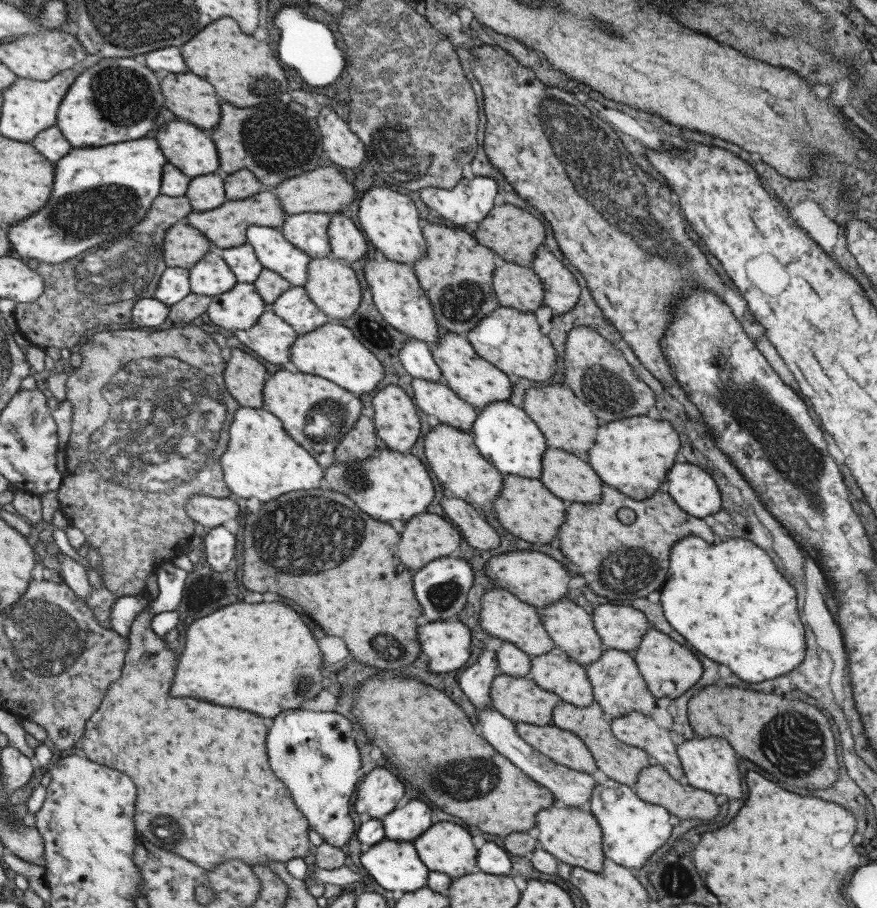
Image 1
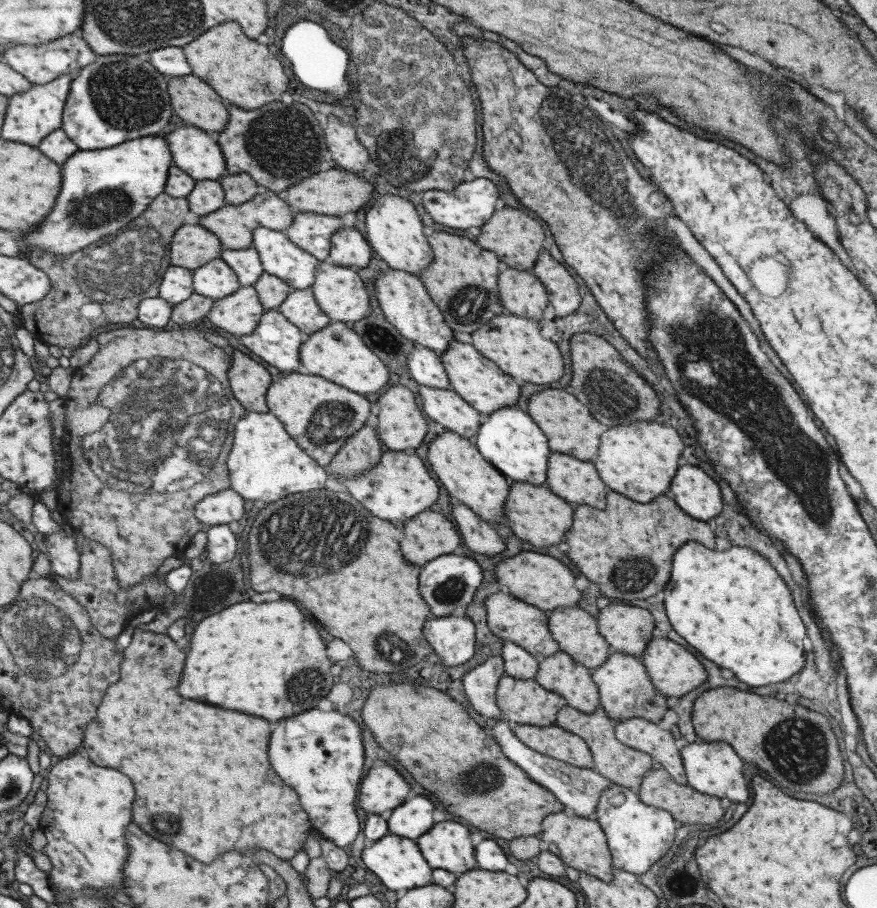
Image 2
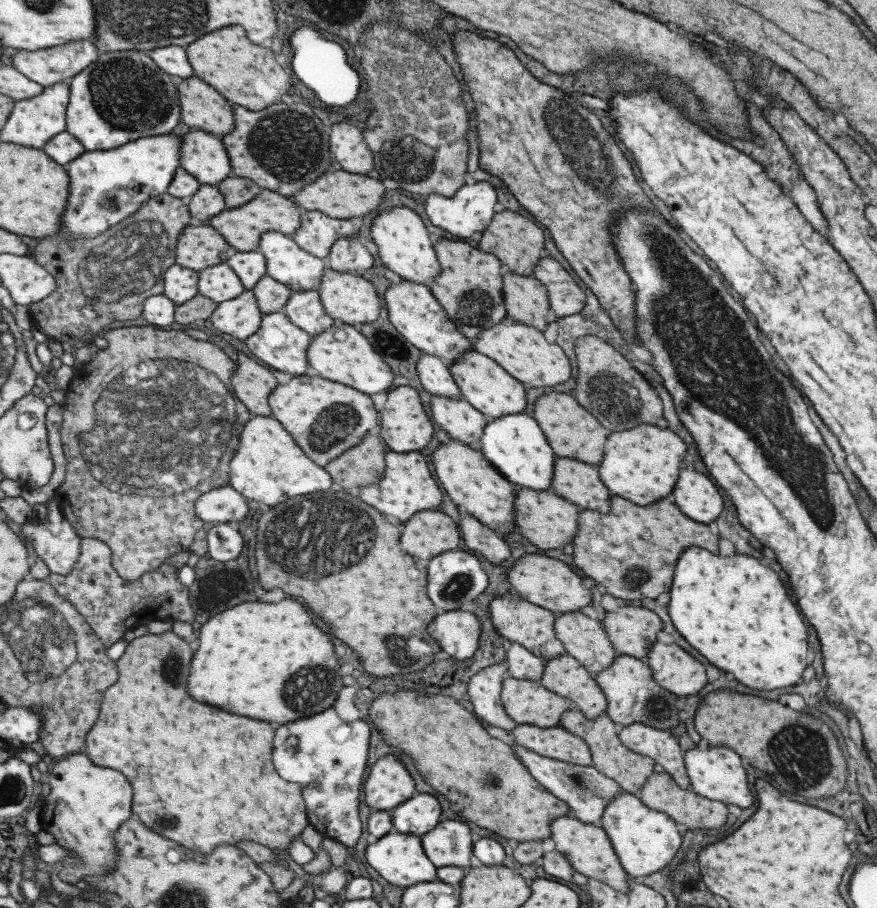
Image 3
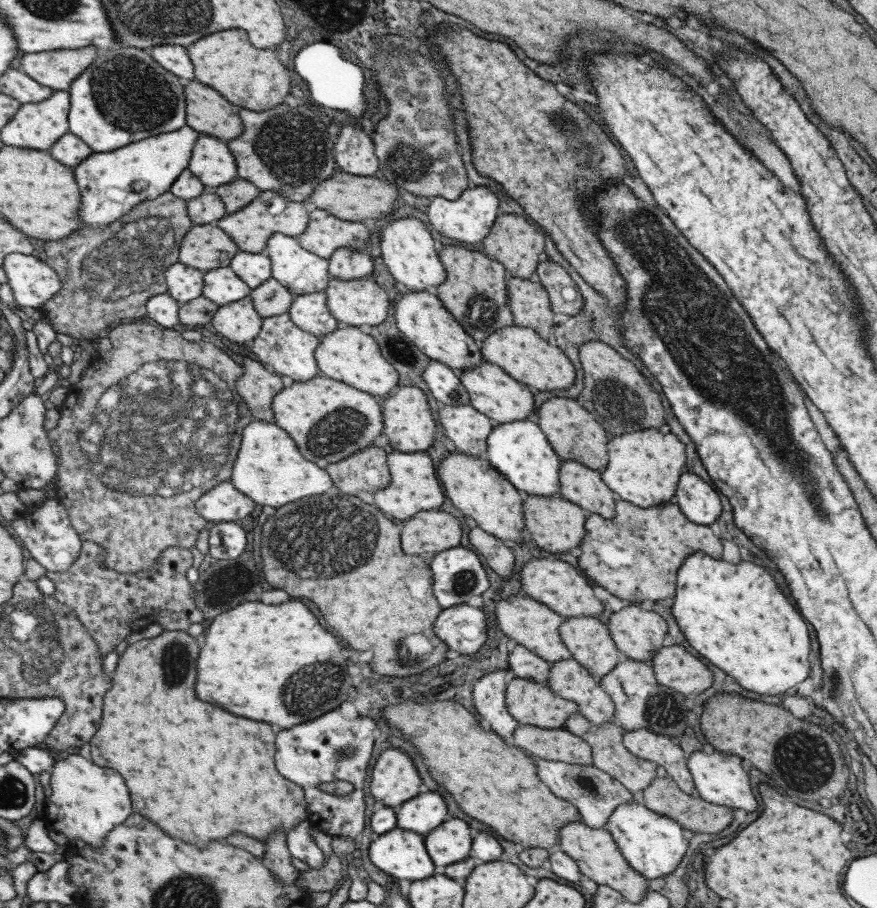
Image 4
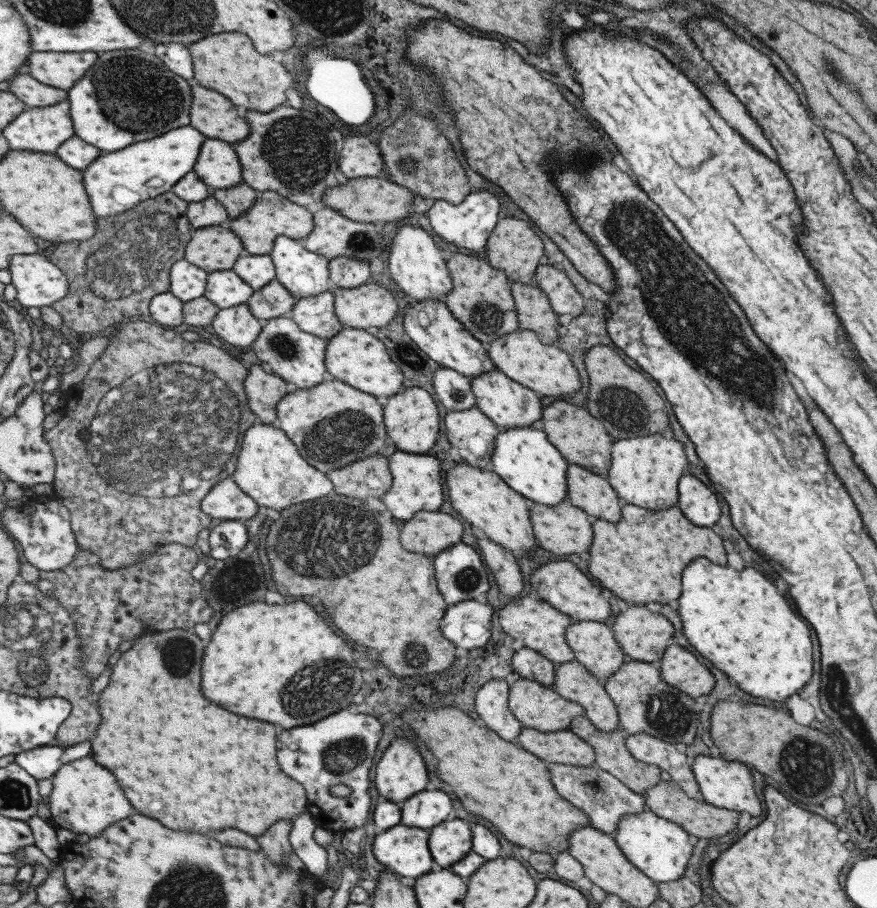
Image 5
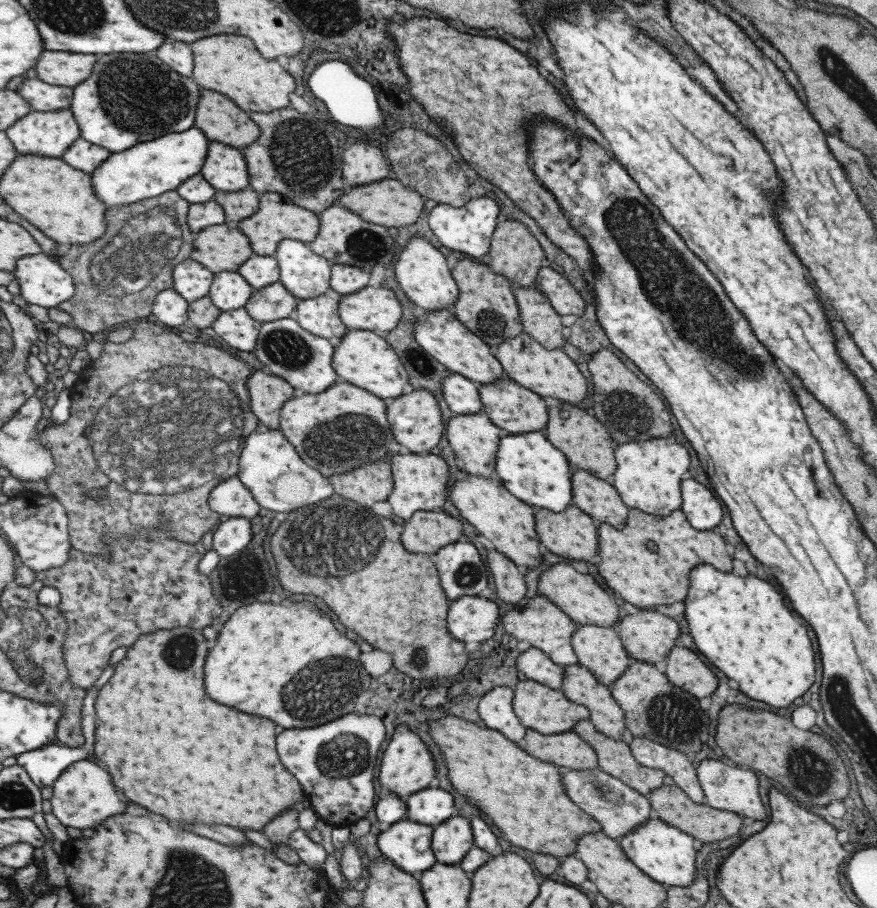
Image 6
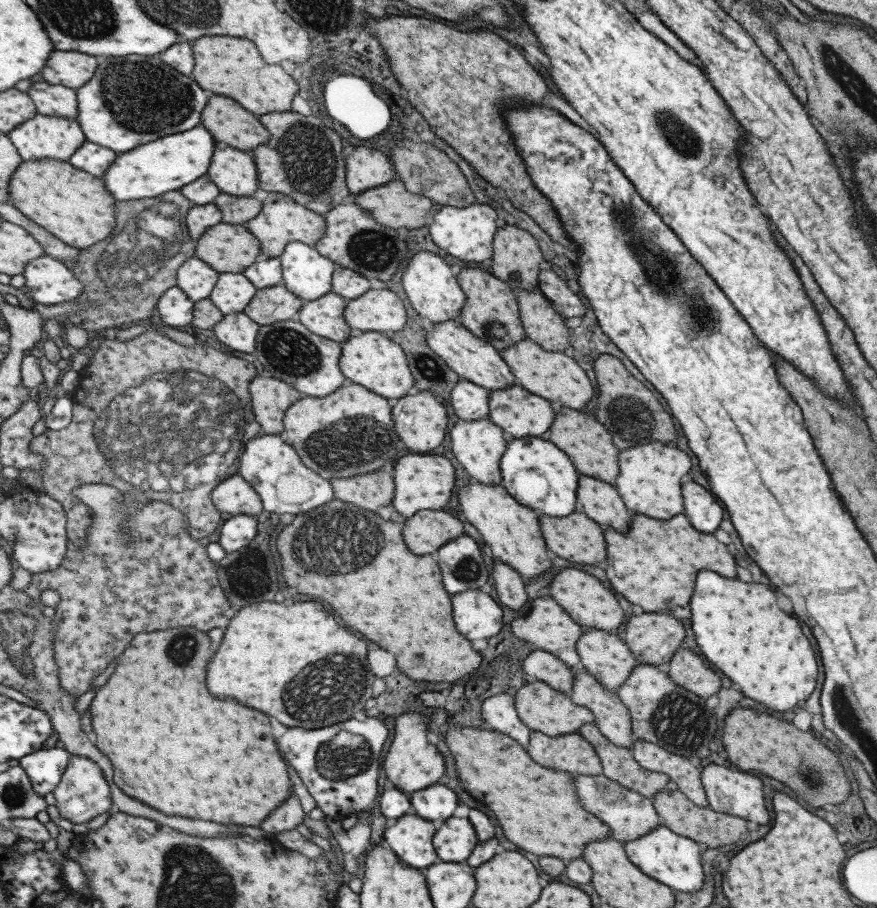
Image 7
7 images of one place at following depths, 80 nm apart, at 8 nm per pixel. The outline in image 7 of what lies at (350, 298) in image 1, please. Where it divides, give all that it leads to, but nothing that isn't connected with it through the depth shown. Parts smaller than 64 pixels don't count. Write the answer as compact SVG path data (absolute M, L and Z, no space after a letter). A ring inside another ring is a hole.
M369 289L359 298L345 300L344 319L354 332L391 334L406 323L402 300L387 289Z

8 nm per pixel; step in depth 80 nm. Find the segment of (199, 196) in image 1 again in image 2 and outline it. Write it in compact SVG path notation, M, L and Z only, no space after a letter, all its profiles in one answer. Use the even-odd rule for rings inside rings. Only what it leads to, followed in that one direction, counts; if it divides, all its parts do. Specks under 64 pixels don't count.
M219 179L195 181L193 189L187 194L186 202L188 210L197 216L205 216L221 208L225 203Z

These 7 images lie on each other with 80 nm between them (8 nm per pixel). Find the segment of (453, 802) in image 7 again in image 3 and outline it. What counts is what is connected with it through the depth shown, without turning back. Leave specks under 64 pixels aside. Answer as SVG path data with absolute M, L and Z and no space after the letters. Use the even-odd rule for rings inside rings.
M417 793L389 813L393 830L420 837L437 826L441 808L430 794Z

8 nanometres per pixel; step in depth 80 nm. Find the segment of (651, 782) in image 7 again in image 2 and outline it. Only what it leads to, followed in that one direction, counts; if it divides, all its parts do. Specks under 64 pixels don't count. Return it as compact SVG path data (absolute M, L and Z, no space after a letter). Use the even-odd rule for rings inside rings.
M566 704L557 711L555 725L585 741L592 754L593 769L602 777L609 779L612 784L635 791L641 784L643 775L651 769L652 757L621 744L615 738L614 726L616 722L604 713L601 706L597 707L591 714L585 714Z

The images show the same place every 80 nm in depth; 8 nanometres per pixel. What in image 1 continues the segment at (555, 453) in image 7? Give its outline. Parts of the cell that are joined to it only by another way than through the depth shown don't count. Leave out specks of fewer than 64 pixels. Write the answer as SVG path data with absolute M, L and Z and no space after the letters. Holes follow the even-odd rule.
M508 400L490 402L477 414L470 430L479 454L503 475L514 474L538 479L541 474L541 454L545 452L546 440L537 425L522 409Z

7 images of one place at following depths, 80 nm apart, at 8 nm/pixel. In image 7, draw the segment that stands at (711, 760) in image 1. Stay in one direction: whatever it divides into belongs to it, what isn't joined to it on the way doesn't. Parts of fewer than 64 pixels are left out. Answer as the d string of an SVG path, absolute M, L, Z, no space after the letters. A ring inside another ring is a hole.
M708 764L700 772L700 781L711 810L739 816L743 820L755 822L755 824L765 824L769 822L769 812L763 802L763 790L761 790L761 780L749 774L733 772L729 768L717 766L717 764Z

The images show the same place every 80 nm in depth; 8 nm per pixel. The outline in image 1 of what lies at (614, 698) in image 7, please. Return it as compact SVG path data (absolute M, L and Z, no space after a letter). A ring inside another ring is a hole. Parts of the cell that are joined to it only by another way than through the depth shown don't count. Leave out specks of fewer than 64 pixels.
M555 646L545 654L529 656L529 672L524 677L573 706L583 708L594 702L585 668Z

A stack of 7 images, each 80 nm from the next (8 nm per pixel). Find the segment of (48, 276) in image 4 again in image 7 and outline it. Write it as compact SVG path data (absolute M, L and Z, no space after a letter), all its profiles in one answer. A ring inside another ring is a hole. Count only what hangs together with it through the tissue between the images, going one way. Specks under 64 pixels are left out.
M47 254L29 261L23 271L22 289L34 303L56 305L65 300L75 300L83 293L82 282L68 269L68 265Z

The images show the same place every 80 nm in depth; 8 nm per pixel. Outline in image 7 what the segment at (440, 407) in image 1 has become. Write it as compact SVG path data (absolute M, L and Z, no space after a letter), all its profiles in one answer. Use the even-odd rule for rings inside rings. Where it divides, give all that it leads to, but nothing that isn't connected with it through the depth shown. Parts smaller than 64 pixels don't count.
M487 417L479 420L458 421L449 430L448 436L451 441L451 450L457 462L463 466L463 470L478 480L481 484L497 485L501 482L499 461L505 452L508 438L503 431L493 424Z

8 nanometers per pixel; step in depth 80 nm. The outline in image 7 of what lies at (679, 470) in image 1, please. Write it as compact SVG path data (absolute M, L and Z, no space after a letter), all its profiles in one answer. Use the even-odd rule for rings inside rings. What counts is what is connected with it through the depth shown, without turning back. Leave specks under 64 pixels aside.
M687 482L681 486L683 514L690 525L699 532L709 534L719 526L723 518L721 504L717 504L713 493L705 490L696 482Z

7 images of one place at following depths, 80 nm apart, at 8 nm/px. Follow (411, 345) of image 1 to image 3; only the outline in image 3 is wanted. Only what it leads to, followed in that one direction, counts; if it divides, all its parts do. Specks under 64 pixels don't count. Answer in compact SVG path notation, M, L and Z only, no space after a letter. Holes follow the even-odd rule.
M421 352L416 362L416 373L421 386L429 394L461 398L460 390L442 359Z

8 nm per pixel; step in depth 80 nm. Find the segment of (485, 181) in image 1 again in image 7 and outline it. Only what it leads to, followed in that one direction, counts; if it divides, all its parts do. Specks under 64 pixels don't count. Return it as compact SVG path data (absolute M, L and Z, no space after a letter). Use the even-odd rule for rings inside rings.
M471 203L466 207L442 205L426 227L429 238L445 254L463 262L483 262L492 256L492 238L496 231L496 210L486 203Z

